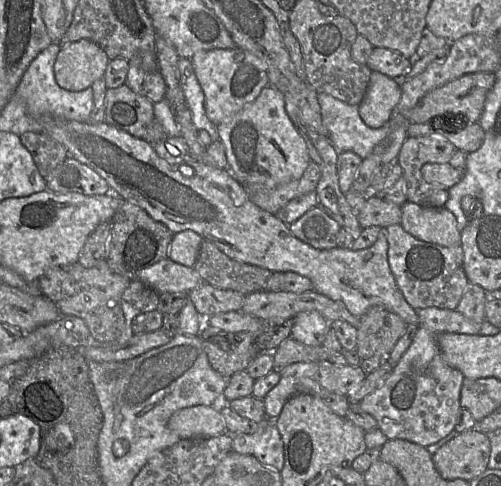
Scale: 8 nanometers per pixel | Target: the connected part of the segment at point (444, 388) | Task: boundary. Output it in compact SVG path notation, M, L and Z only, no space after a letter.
M437 307L415 310L419 323L410 347L383 385L365 396L359 406L376 419L378 429L389 440L403 439L427 447L453 431L461 410L460 391L464 380L459 370L443 361L436 337L443 332L476 335L480 324L456 310Z

